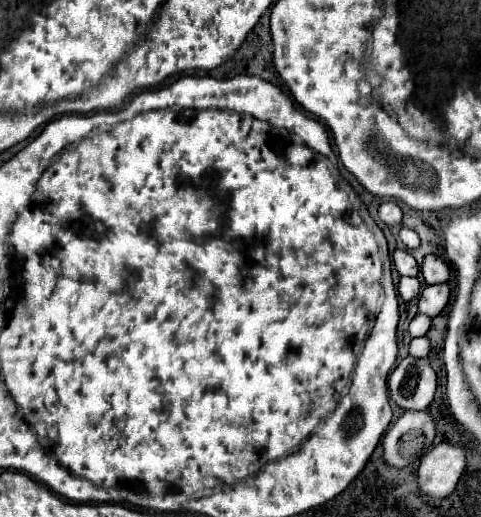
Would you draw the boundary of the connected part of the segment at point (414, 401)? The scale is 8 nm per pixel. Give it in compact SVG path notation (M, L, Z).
M407 356L389 376L389 394L403 410L425 410L433 402L437 374L427 358Z

